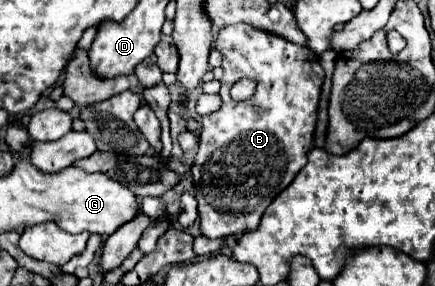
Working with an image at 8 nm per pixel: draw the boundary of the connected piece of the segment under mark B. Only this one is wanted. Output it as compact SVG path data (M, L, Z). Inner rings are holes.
M231 24L219 30L215 48L223 52L221 68L225 74L219 92L223 104L217 112L203 116L199 148L191 166L199 202L199 226L205 238L239 236L255 230L265 208L307 164L325 76L317 56L307 46L291 44L289 40L247 24ZM245 76L257 82L255 96L247 102L235 102L229 96L229 88ZM223 182L239 182L239 208L237 202L229 200L233 212L215 208L209 202L209 194L223 188Z

